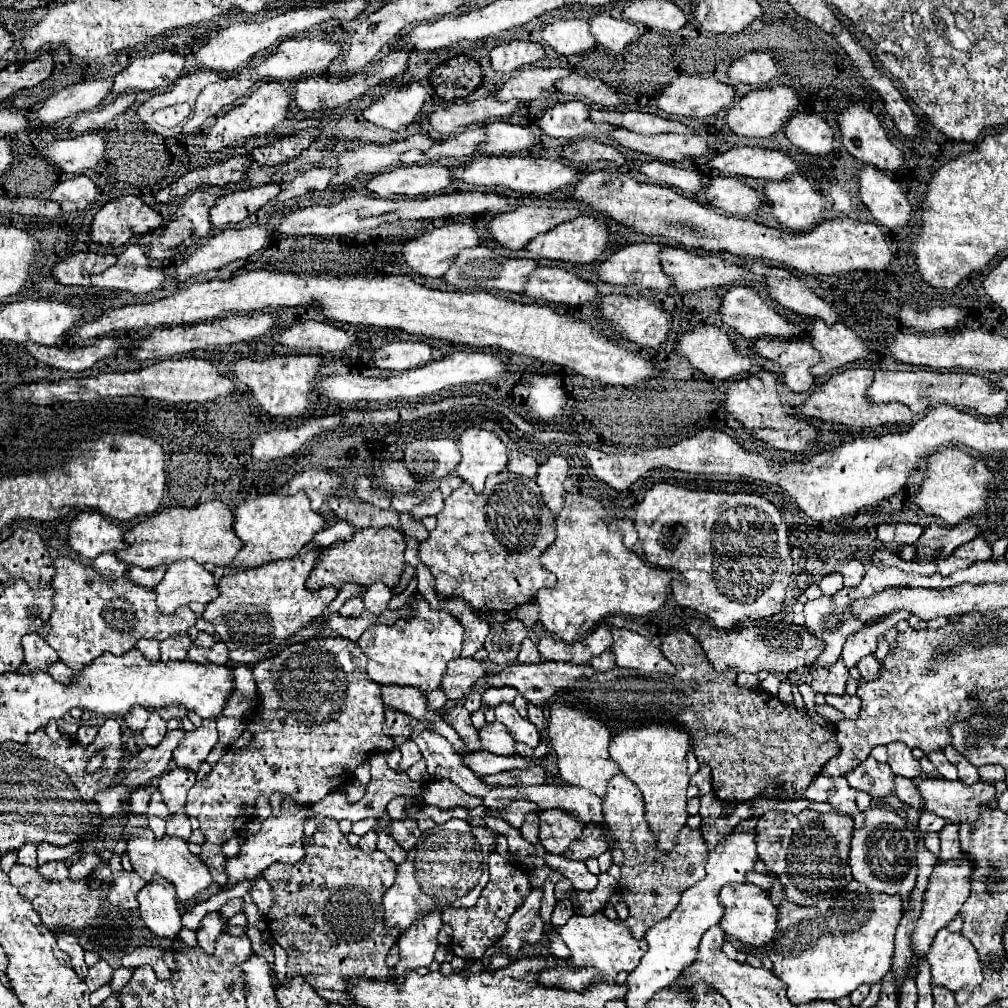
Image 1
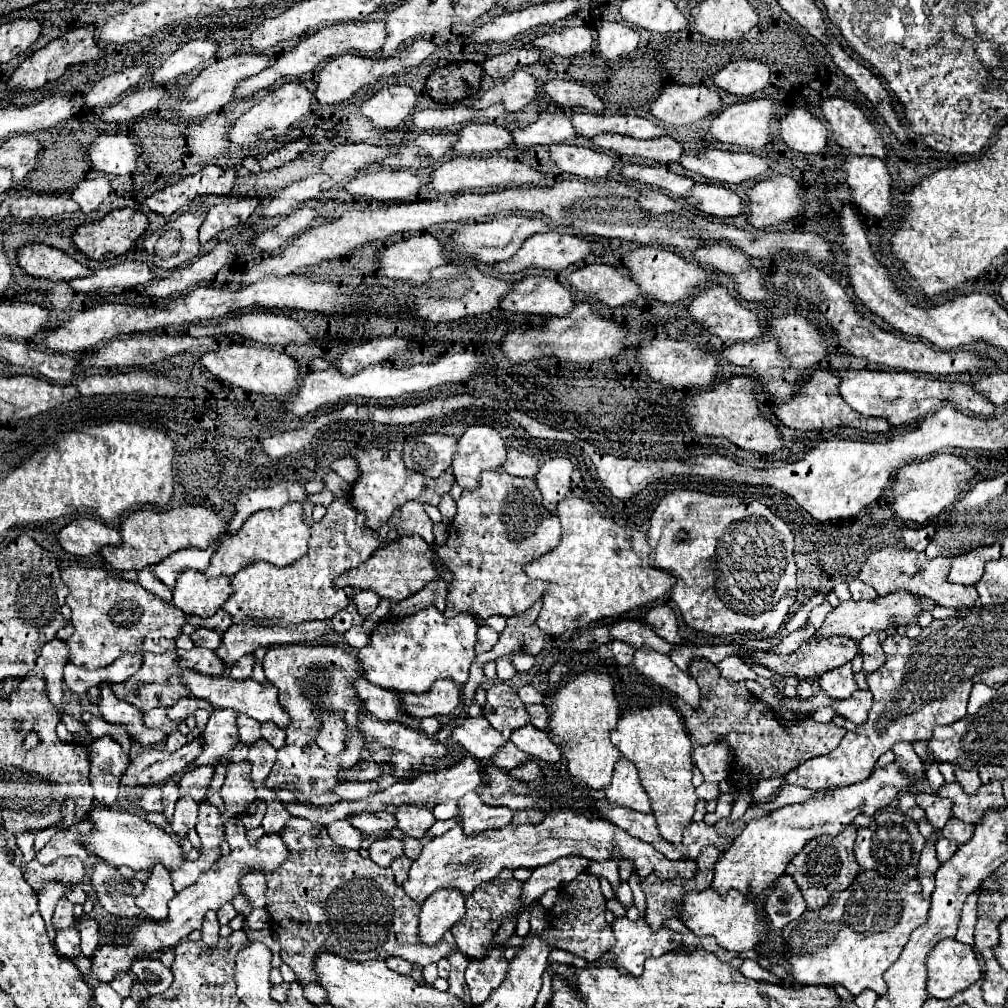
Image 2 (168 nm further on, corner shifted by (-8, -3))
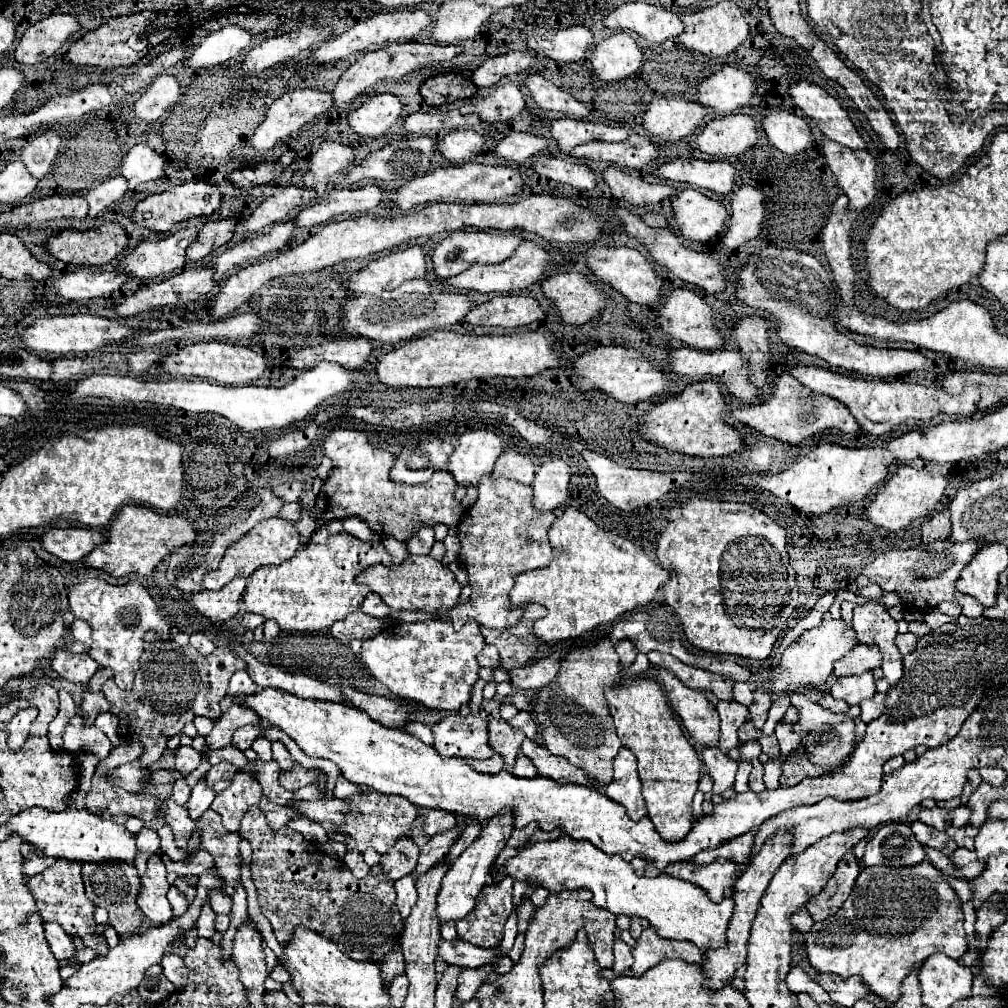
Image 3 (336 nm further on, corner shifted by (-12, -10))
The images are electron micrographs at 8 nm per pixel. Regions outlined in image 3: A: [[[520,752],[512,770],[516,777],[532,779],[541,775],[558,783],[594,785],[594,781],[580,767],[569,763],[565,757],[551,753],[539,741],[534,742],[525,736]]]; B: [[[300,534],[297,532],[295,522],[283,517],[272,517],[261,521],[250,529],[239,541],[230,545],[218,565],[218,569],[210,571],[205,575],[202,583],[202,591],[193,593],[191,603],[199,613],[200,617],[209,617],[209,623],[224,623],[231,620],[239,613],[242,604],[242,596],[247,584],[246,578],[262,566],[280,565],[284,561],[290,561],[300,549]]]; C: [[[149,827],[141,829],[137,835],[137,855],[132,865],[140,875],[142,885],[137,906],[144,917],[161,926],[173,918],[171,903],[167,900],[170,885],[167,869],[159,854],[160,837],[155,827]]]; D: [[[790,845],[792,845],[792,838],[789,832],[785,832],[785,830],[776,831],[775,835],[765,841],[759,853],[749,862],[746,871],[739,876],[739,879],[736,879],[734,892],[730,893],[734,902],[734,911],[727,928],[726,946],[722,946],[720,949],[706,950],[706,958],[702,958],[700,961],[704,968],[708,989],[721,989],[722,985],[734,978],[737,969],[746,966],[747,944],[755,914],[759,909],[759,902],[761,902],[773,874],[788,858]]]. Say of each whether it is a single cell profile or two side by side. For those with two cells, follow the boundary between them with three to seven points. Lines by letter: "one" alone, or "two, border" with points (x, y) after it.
A: two, border (520, 753), (530, 760), (538, 774)
B: two, border (245, 578), (241, 576), (232, 578), (216, 590), (202, 590)
C: two, border (158, 853), (155, 853), (147, 861), (145, 872), (140, 876)
D: one

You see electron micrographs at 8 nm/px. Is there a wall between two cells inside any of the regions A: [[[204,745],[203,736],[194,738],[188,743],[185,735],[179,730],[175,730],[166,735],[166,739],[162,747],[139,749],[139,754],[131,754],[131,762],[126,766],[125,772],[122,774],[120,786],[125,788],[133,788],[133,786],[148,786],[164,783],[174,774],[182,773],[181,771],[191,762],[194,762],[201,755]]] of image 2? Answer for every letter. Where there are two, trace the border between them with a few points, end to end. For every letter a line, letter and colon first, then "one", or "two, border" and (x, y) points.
A: two, border (188, 743), (172, 751), (162, 747)

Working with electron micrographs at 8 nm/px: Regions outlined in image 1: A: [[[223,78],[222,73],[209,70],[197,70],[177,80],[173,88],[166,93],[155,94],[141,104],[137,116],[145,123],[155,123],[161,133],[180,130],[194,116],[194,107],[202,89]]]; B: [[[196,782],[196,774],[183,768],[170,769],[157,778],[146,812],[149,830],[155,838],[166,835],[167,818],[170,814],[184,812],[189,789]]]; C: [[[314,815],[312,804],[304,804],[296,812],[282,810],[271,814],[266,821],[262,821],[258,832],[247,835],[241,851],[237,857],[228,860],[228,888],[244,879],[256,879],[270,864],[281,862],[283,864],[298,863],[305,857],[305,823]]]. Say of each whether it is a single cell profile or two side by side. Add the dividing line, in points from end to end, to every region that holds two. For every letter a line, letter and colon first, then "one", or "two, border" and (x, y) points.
A: one
B: two, border (156, 787), (162, 800), (170, 813)
C: one

